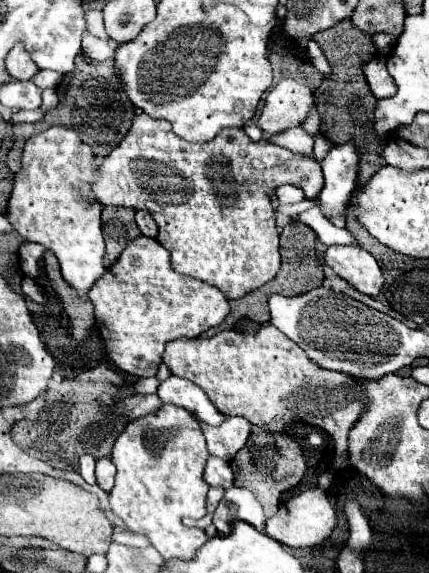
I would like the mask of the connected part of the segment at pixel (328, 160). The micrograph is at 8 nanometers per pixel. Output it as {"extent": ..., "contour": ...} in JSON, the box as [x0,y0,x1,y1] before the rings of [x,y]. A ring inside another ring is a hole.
{"extent":[319,143,359,217],"contour":[[[353,143],[333,145],[327,157],[321,161],[325,187],[319,195],[319,209],[325,217],[345,215],[347,211],[345,207],[349,205],[349,197],[355,189],[357,163],[359,163],[359,157],[355,153]]]}

